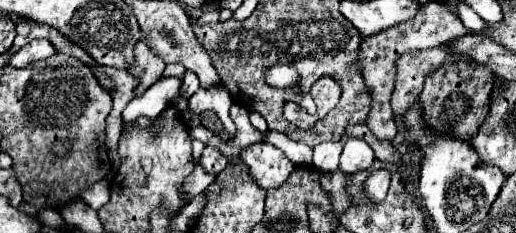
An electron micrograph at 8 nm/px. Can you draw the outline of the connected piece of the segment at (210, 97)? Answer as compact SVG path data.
M221 85L221 87L199 87L197 93L193 93L187 101L189 101L187 110L181 112L181 115L185 113L201 115L203 111L211 109L221 119L221 123L225 127L225 133L235 137L237 127L235 127L233 119L229 117L229 107L231 107L233 99L231 99L229 89L225 85Z

